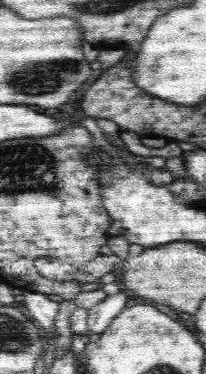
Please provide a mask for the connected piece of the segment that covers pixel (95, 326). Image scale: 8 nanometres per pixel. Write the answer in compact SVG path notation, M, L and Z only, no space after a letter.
M124 290L117 294L106 296L101 302L95 304L88 310L87 326L89 328L89 338L94 338L103 333L108 324L127 306L129 297Z

